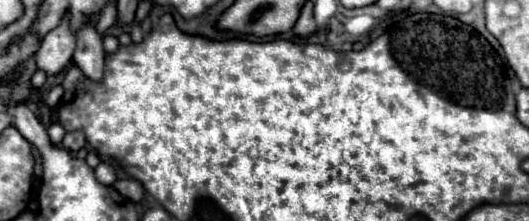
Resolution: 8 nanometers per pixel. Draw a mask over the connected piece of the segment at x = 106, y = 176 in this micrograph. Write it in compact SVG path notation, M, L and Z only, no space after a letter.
M100 162L98 168L96 168L94 172L96 172L98 182L102 182L104 186L112 186L114 180L116 180L116 172L114 172L114 168L112 168L110 164L106 164L106 162Z

